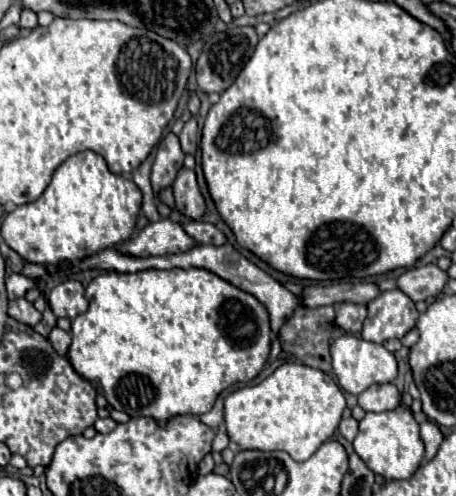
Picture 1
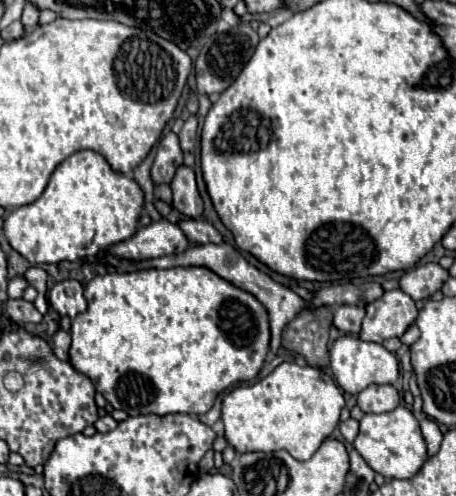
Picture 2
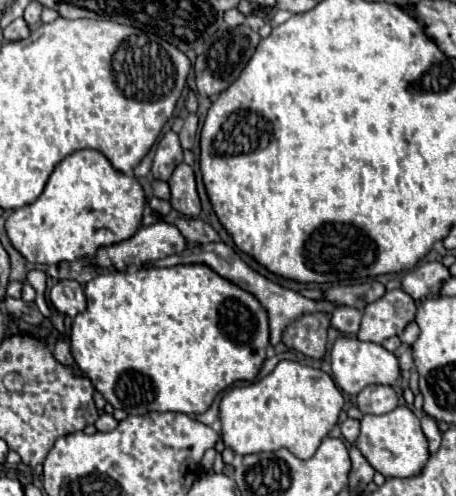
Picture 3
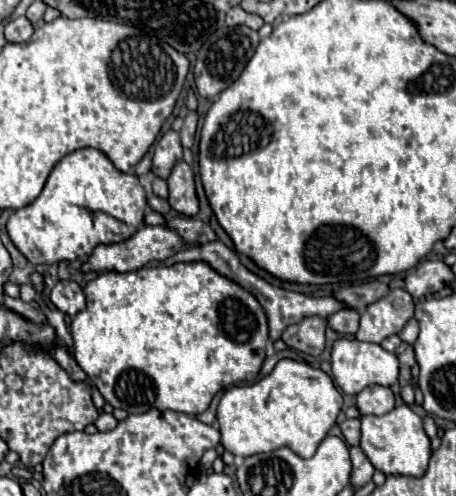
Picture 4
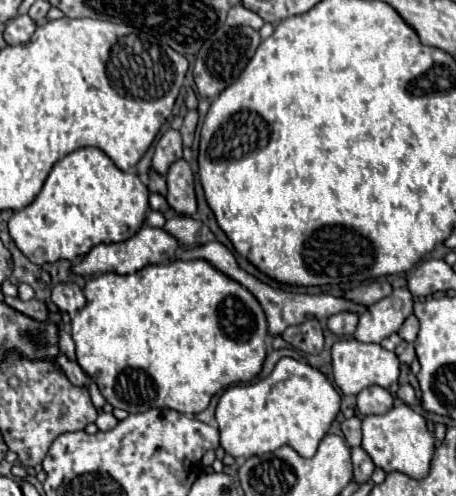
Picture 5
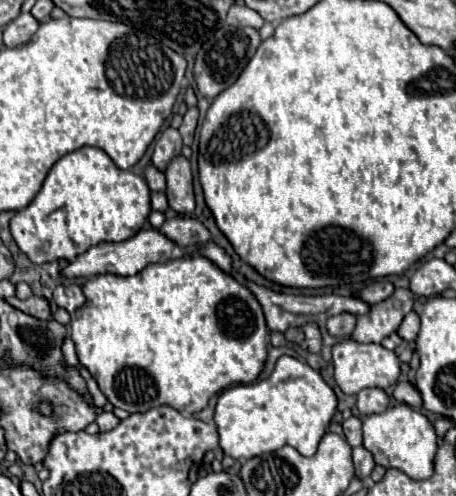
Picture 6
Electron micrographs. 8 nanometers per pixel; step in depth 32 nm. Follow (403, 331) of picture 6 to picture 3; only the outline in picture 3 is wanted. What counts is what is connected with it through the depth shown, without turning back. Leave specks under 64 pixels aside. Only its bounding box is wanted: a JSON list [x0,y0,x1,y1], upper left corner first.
[400,320,420,344]

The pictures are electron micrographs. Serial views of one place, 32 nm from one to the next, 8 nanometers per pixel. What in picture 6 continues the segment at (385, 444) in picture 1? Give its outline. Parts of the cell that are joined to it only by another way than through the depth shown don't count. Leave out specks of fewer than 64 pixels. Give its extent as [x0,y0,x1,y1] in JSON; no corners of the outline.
[364,404,436,480]

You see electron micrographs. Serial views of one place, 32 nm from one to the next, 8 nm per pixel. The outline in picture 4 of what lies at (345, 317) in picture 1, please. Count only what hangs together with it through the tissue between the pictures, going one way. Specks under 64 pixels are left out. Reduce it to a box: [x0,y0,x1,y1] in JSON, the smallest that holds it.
[328,308,360,336]

